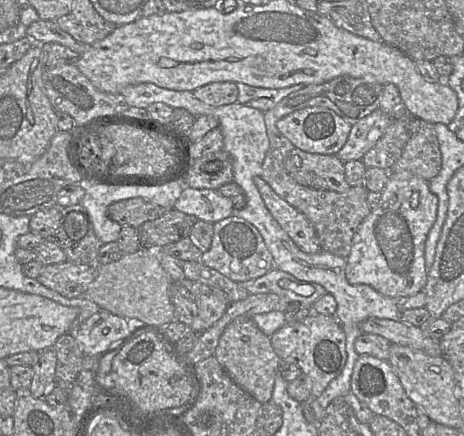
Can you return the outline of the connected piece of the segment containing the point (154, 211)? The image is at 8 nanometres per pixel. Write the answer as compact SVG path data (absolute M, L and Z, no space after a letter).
M142 197L123 199L107 207L107 217L120 226L139 228L143 223L155 220L168 210Z

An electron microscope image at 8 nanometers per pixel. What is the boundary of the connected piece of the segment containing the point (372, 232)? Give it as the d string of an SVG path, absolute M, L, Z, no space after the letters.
M409 172L389 173L389 180L381 192L375 209L358 226L346 260L345 276L350 284L366 284L384 296L399 299L424 289L427 270L424 245L428 232L436 220L438 198L429 189L429 181Z

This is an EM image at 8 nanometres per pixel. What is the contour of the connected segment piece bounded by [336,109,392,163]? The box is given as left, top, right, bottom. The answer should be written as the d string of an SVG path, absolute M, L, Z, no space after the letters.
M374 110L351 126L349 136L336 154L343 162L362 160L365 153L375 146L392 121L391 115Z

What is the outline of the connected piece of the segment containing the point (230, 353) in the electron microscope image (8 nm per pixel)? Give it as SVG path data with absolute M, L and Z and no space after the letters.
M237 317L225 328L214 356L239 387L263 404L271 400L280 359L272 348L270 337L257 327L252 317Z

